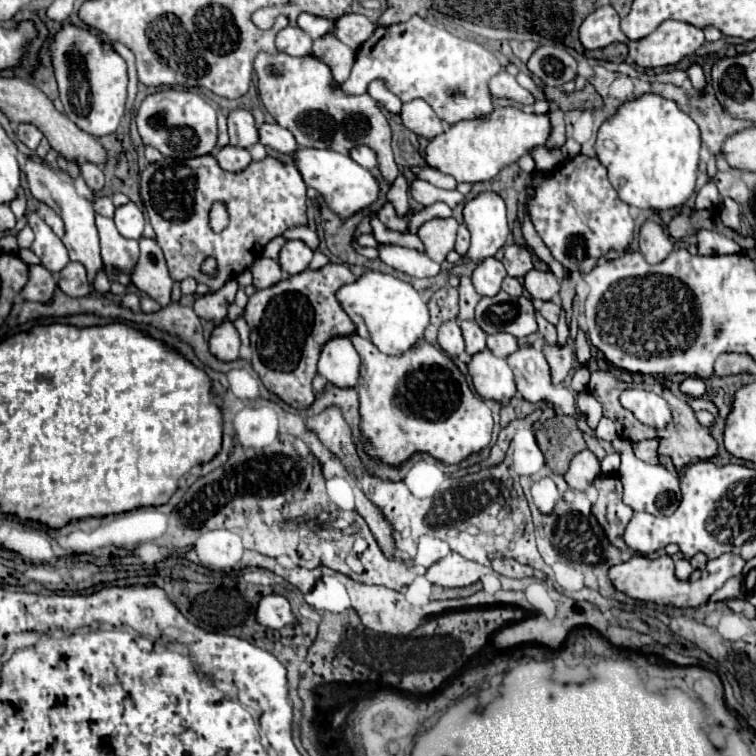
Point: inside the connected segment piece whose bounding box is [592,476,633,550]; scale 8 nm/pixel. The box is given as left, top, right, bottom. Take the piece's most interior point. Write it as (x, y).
(609, 510)

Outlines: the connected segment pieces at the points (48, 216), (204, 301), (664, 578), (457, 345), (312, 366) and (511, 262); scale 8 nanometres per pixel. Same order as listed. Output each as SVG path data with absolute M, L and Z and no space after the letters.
M39 204L37 214L43 218L43 222L45 222L45 224L47 224L59 238L63 238L65 228L63 228L63 220L59 218L59 214L55 214L47 204Z
M231 278L229 282L225 282L223 288L219 288L213 294L205 294L205 296L197 296L193 310L199 318L205 320L213 320L215 324L219 324L225 316L227 316L227 304L233 302L235 292L237 292L239 284Z
M635 554L629 562L613 566L609 570L609 578L611 578L611 582L615 584L615 588L619 592L625 592L631 598L649 600L649 602L655 602L655 604L689 608L689 606L699 606L699 604L707 602L707 598L715 590L719 590L727 580L731 580L733 576L737 576L743 570L745 564L747 562L739 554L723 554L723 556L715 558L715 560L709 560L707 568L703 572L693 572L687 582L679 582L675 578L675 574L673 574L675 564L673 564L673 560L667 554L663 554L663 556L655 558L655 560L649 560L647 556Z
M449 320L439 326L437 342L449 356L459 356L465 352L465 342L463 342L461 328L459 328L457 320Z
M327 264L319 270L303 270L295 276L287 276L275 286L257 290L249 298L249 304L245 306L245 320L251 328L251 352L253 352L251 364L253 364L253 370L259 374L261 382L265 384L265 388L277 394L283 402L295 408L307 408L313 402L315 394L311 388L311 380L317 372L319 346L323 346L327 338L333 338L339 334L347 336L353 332L353 322L349 320L349 316L343 312L343 308L335 298L335 292L339 290L339 286L353 280L355 276L345 264Z
M517 244L505 246L503 266L505 266L507 274L511 274L511 276L515 276L515 278L523 278L523 274L527 274L527 270L533 268L529 250L523 248L523 246L517 246Z

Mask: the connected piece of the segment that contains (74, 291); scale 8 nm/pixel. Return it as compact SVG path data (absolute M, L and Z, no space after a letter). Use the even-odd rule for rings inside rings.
M69 262L61 272L59 272L59 282L57 286L67 294L67 296L89 296L91 286L87 280L85 266L79 262Z

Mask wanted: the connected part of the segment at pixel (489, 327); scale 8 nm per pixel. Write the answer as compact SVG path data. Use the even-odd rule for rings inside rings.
M503 290L495 296L481 298L475 308L475 322L487 332L509 332L515 338L525 338L537 332L535 306L527 294L511 298Z

